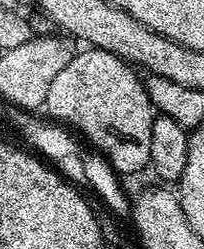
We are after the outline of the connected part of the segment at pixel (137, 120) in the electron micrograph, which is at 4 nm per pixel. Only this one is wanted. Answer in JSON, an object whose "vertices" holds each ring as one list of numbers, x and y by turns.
{"vertices":[[87,46,82,50,84,52,76,51,69,66,53,78,45,105,46,115,78,133,117,173,146,169,151,162,149,138,153,136,156,113,140,73,127,61,100,48]]}

